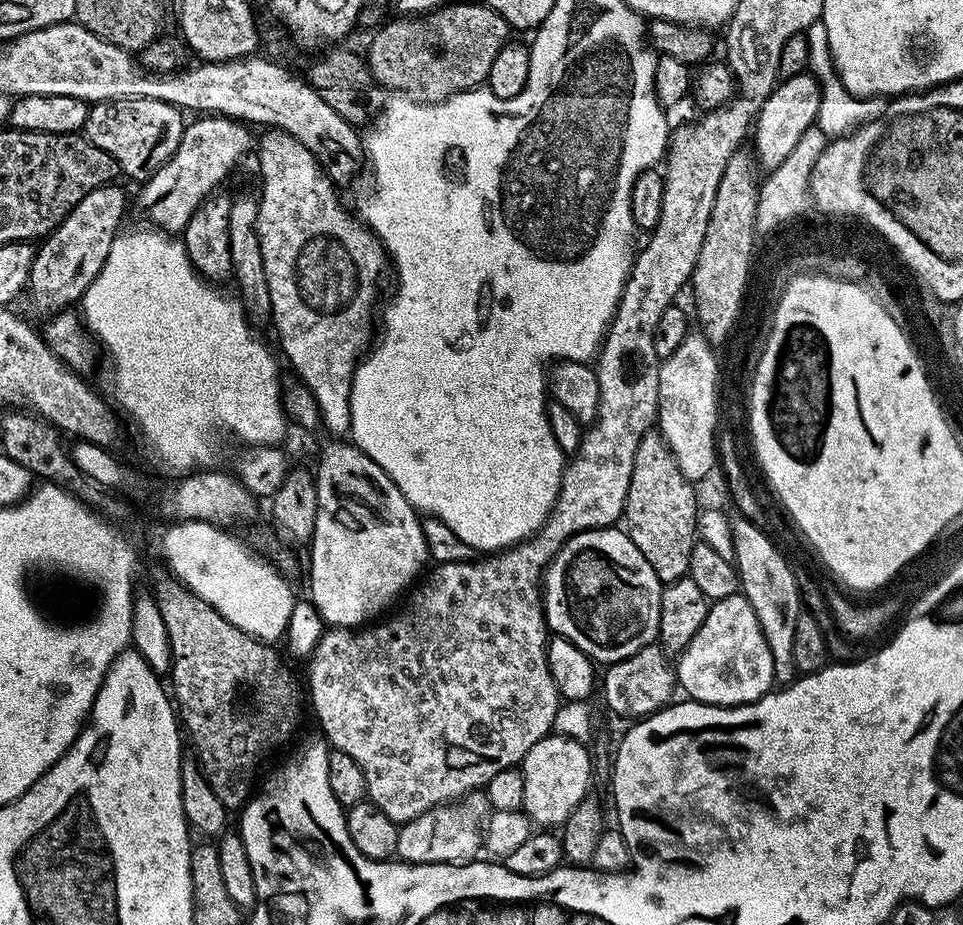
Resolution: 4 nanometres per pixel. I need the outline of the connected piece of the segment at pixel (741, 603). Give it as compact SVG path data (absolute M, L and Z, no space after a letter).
M743 594L715 601L709 607L706 622L702 622L698 634L694 634L675 664L676 676L684 687L683 695L689 700L697 700L700 704L714 704L718 708L734 708L738 704L752 704L755 700L761 700L773 691L776 680L774 658L770 654L770 646L766 646L766 638L762 638L758 614L754 614L754 606L750 606Z

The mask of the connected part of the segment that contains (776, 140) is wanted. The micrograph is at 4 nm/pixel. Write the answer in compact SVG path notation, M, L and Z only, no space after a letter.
M812 74L789 76L777 83L776 89L766 98L754 121L754 136L756 132L754 155L761 169L773 170L781 166L783 160L802 138L803 132L816 124L820 96L819 83Z

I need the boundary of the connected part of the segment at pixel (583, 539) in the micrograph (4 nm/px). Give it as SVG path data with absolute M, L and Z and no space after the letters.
M619 527L591 528L575 532L548 563L548 570L542 581L544 620L557 637L564 637L570 643L600 666L616 664L637 655L640 644L648 644L660 635L658 614L661 612L663 584L642 556L640 550Z

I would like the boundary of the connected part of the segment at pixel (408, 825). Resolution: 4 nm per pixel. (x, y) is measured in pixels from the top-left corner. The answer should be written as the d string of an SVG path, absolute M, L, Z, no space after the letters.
M477 790L459 800L445 802L436 808L418 814L398 828L396 856L410 864L459 864L472 862L482 852L482 833L490 815L487 795Z

